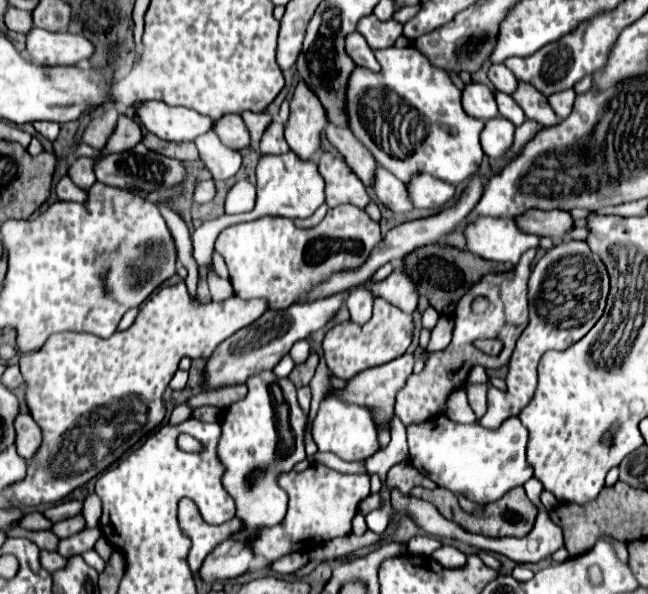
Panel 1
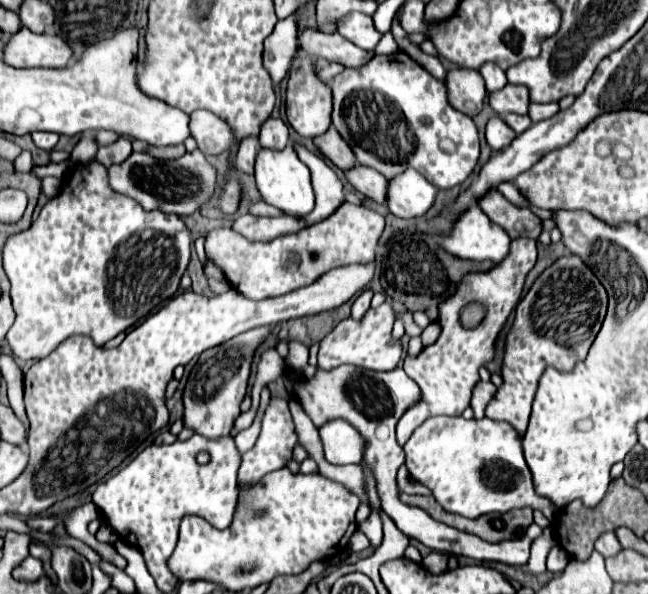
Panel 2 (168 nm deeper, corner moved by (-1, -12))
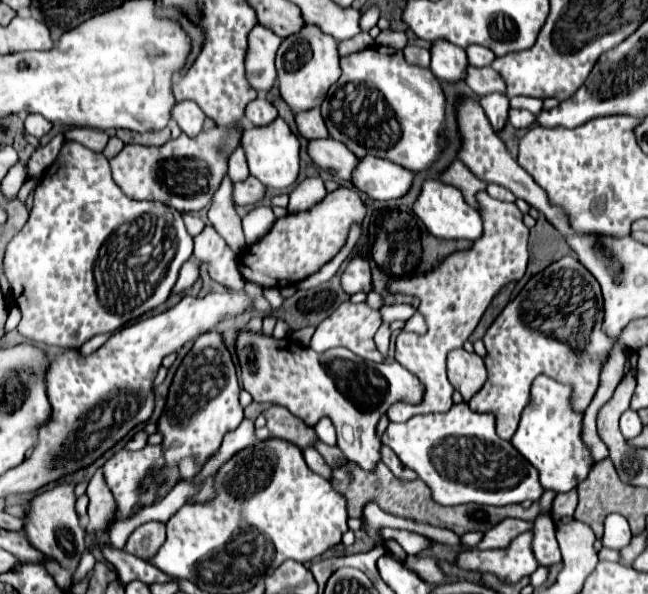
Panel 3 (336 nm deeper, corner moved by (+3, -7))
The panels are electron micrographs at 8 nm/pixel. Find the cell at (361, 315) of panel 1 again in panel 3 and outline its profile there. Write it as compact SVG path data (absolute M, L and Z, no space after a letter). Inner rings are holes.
M357 253L347 263L345 271L341 273L341 287L345 293L353 295L359 291L371 291L371 279L369 279L369 259L363 253Z

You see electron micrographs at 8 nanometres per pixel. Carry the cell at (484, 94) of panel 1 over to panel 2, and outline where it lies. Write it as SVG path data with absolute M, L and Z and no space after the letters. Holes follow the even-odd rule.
M451 70L447 72L447 88L449 88L449 104L463 112L465 116L477 116L483 110L483 102L487 98L485 82L477 70Z

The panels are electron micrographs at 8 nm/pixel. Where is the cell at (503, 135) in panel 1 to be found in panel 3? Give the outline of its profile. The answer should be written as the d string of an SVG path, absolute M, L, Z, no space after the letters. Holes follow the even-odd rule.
M491 93L491 95L485 95L479 99L487 119L491 121L493 129L495 131L501 131L507 123L507 111L509 111L509 99L501 93Z

